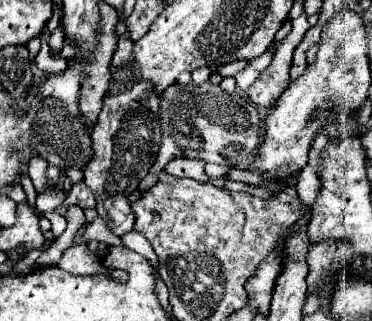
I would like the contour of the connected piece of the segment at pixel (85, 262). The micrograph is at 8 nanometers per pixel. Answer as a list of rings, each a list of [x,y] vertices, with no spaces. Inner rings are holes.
[[[85,244],[73,246],[67,252],[63,252],[58,266],[66,272],[81,274],[81,276],[83,274],[95,274],[95,272],[103,270],[99,258],[95,258]]]

